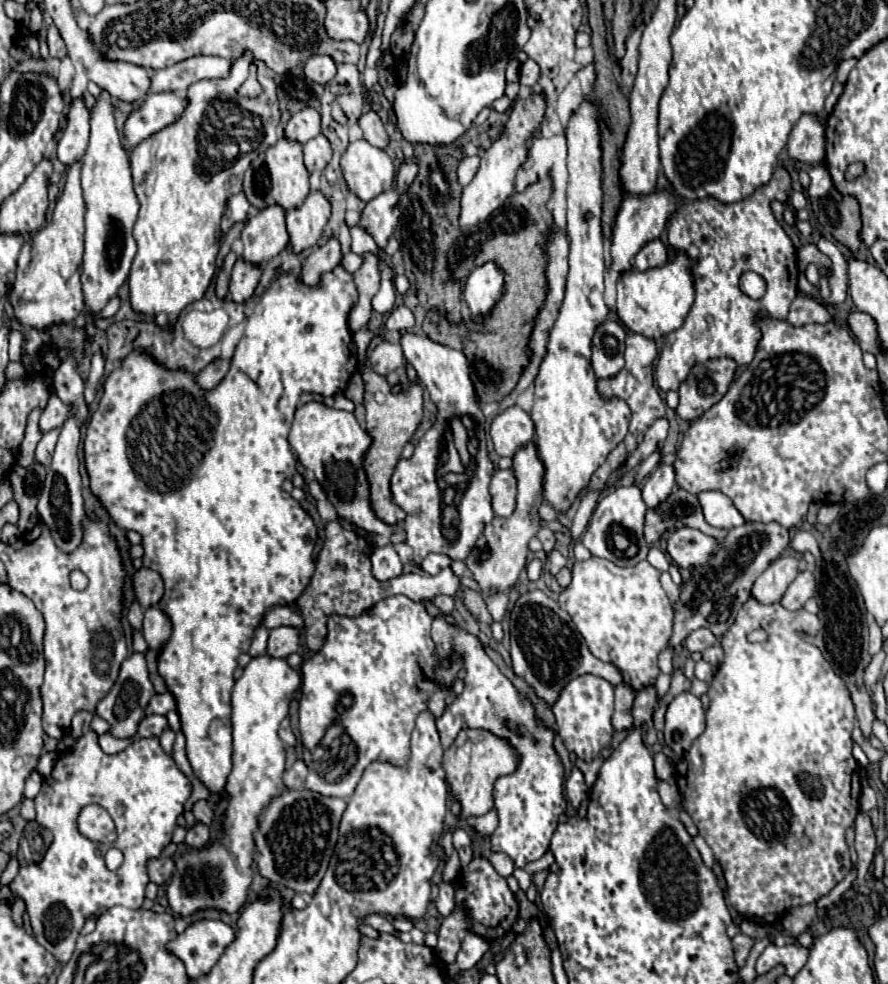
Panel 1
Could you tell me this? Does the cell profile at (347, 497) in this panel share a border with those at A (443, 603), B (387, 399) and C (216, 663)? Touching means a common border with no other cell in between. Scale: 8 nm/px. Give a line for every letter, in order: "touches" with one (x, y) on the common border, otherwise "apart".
A: apart
B: touches (368, 483)
C: touches (289, 432)

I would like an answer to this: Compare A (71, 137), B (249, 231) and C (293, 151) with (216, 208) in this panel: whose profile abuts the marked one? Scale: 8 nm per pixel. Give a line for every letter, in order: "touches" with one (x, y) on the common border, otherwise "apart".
A: apart
B: apart
C: touches (261, 152)

